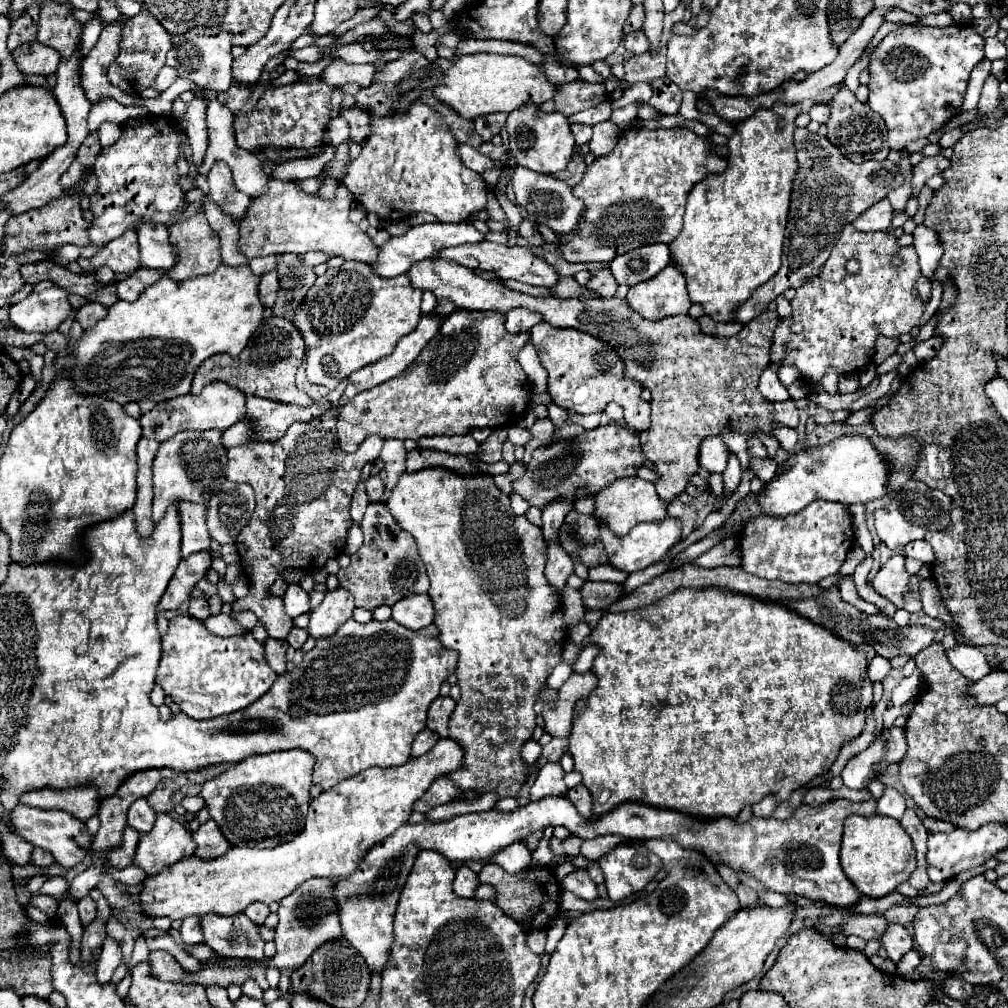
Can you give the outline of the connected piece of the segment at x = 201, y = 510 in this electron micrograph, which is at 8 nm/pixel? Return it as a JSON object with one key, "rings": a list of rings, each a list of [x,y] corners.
{"rings":[[[181,502],[179,512],[181,512],[181,530],[183,530],[181,556],[187,558],[195,552],[209,550],[209,532],[205,526],[207,504],[203,504],[203,502]]]}

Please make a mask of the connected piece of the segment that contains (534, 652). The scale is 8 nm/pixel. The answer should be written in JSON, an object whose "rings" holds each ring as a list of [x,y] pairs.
{"rings":[[[449,468],[403,472],[391,490],[387,506],[399,528],[415,538],[419,556],[425,560],[431,580],[429,596],[435,608],[433,624],[439,630],[439,642],[459,654],[455,674],[459,678],[461,698],[449,718],[449,736],[459,740],[465,750],[465,760],[449,778],[461,790],[497,790],[501,798],[517,796],[527,776],[519,750],[535,728],[535,694],[561,662],[561,650],[565,646],[561,596],[553,592],[553,586],[543,574],[547,564],[543,532],[525,516],[515,516],[509,496],[495,486],[491,474],[481,472],[477,476],[461,476]]]}

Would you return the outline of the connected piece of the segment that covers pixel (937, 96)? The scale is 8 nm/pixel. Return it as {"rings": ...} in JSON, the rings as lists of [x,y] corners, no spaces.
{"rings":[[[951,24],[947,28],[903,26],[895,32],[889,32],[879,42],[879,46],[871,52],[869,62],[871,80],[867,104],[885,120],[891,150],[903,150],[907,142],[927,138],[961,110],[969,74],[983,60],[983,42],[983,36],[979,36],[971,24]]]}

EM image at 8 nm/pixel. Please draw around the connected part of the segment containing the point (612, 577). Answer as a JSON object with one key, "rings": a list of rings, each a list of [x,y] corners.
{"rings":[[[597,566],[597,568],[591,568],[589,570],[589,580],[607,580],[607,582],[625,582],[627,578],[627,572],[623,570],[617,570],[613,566]]]}

